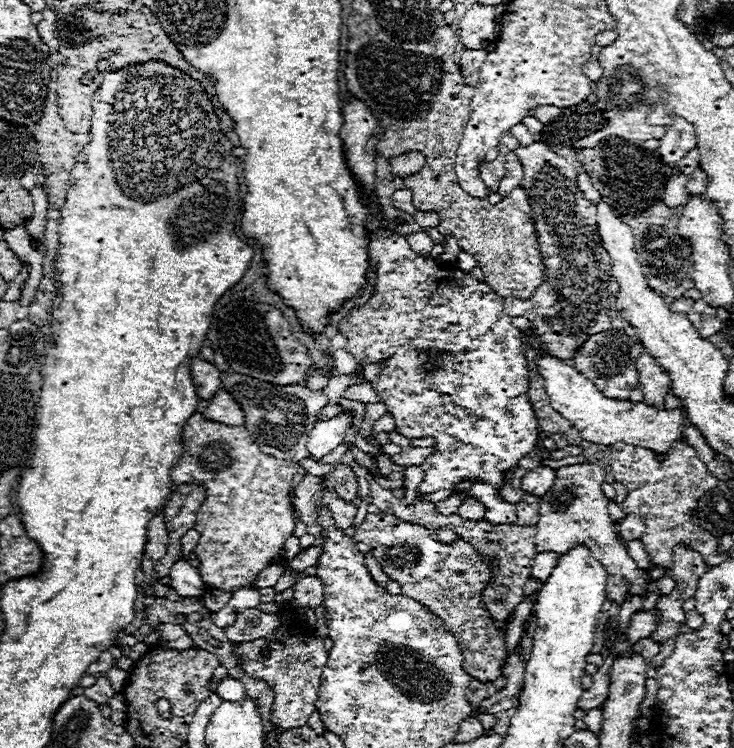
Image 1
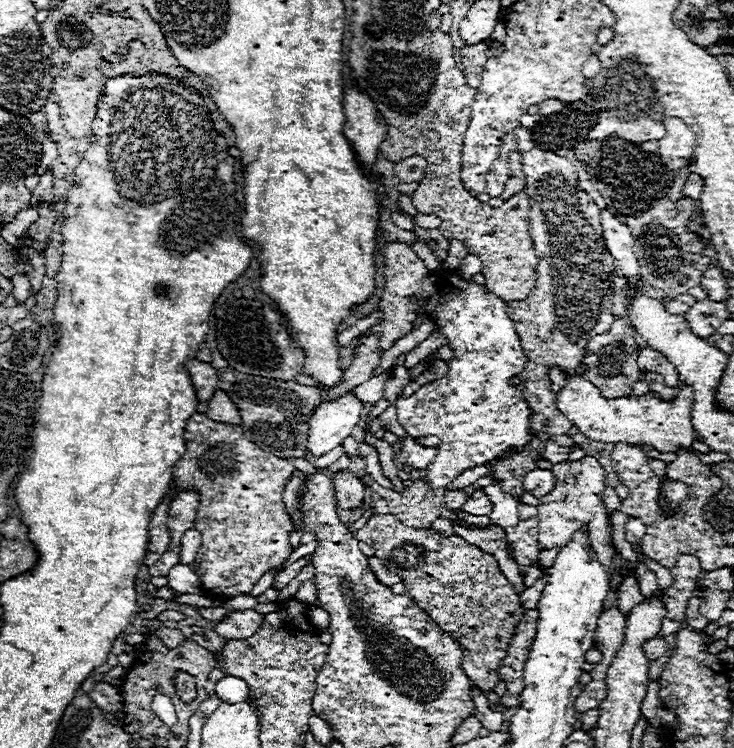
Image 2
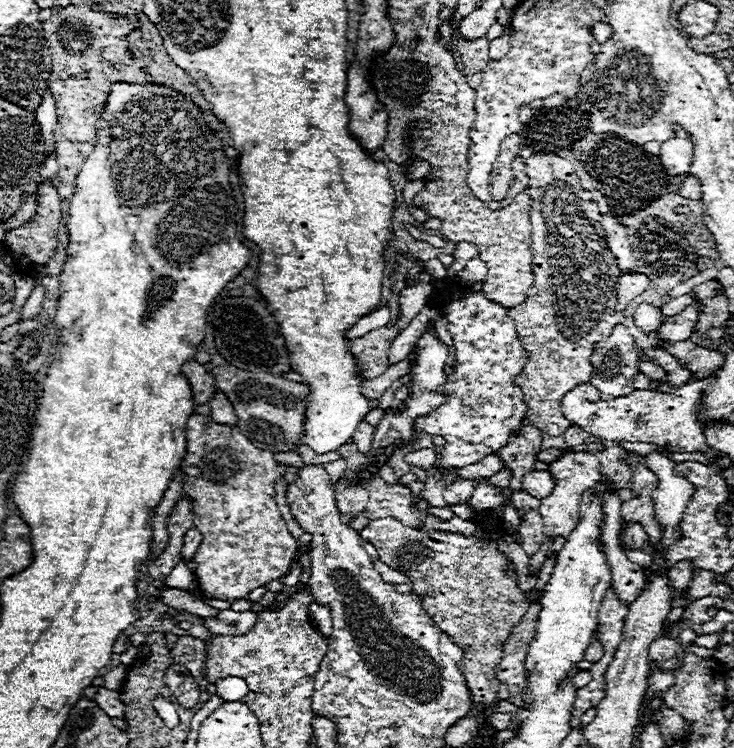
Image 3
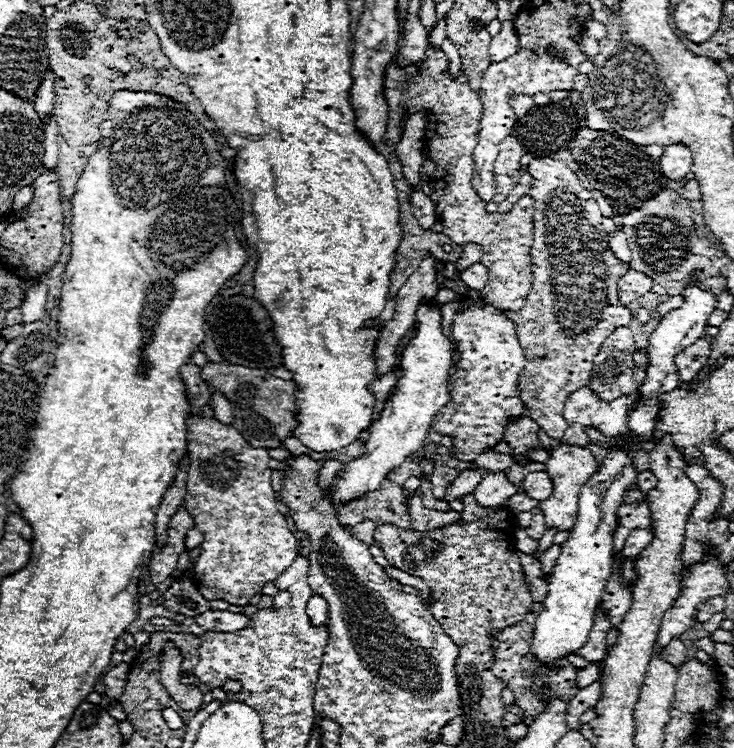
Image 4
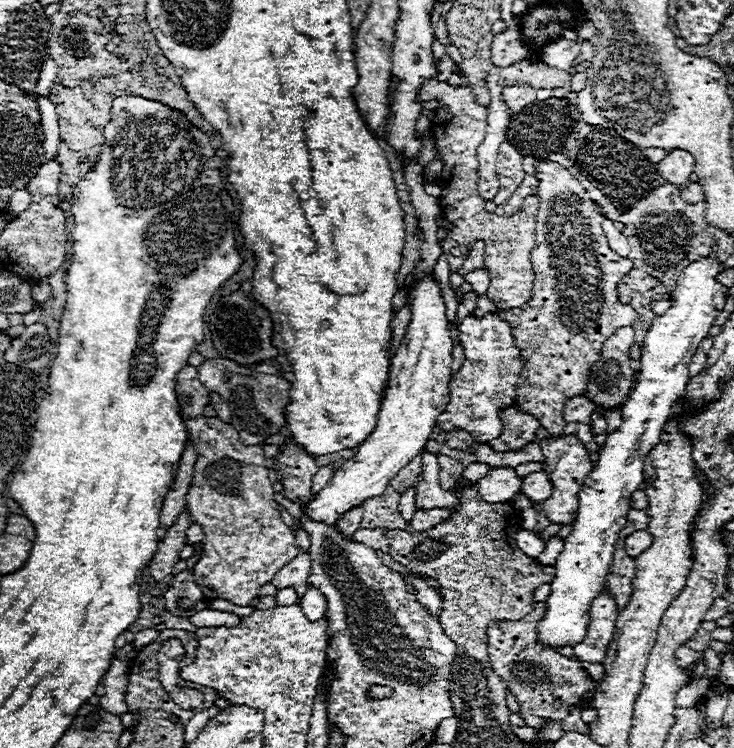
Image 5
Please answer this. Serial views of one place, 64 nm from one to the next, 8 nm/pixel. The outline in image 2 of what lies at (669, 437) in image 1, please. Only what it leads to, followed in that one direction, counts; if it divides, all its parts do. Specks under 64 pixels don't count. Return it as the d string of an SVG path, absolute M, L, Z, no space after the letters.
M552 366L548 372L552 390L556 396L556 408L590 440L604 444L646 444L658 452L674 452L678 448L690 448L694 438L700 438L690 424L692 388L680 388L674 402L664 402L658 396L644 394L640 398L604 398L600 390L582 376L572 376Z

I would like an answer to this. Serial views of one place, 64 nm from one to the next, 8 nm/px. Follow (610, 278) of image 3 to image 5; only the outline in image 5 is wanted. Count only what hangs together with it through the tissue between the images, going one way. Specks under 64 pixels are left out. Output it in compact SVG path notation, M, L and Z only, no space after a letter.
M550 160L536 162L534 176L538 178L540 186L536 190L536 246L532 248L532 268L536 278L532 298L522 308L500 310L498 316L512 324L512 334L516 336L516 344L524 360L524 368L516 384L516 402L520 410L532 414L542 424L542 428L548 430L550 436L562 436L566 426L562 410L568 398L584 392L590 366L600 360L604 340L612 336L616 328L632 326L632 322L638 320L638 314L628 304L620 304L616 292L618 282L632 270L632 262L628 258L616 256L610 250L600 226L604 216L596 210L594 200L588 196L582 184L562 164Z

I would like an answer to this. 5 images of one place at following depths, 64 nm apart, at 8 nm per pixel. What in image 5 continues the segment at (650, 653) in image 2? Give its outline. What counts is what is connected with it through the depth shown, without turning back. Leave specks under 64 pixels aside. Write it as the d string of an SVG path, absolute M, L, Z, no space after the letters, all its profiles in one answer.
M678 646L674 656L676 656L676 664L678 664L680 668L686 668L686 666L690 666L690 664L696 664L696 660L702 656L702 652L694 652L694 650L690 650L688 646Z

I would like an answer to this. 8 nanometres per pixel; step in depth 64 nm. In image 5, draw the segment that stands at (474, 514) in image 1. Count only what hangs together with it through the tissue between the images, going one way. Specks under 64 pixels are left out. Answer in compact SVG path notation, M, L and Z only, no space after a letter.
M492 468L480 482L478 482L478 494L488 504L508 502L514 498L514 494L520 492L522 480L516 476L514 468Z

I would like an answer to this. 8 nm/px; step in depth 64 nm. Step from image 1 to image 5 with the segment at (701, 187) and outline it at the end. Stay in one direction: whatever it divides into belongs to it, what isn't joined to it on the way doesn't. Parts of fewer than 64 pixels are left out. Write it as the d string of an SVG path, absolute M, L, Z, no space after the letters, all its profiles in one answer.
M692 182L692 184L688 184L686 188L682 188L682 190L680 190L680 196L682 196L682 200L694 202L694 204L704 200L704 192L702 192L702 188L700 188L698 182Z

